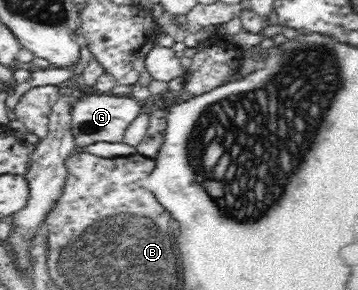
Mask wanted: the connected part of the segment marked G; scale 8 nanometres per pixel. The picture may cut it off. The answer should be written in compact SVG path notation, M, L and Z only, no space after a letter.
M84 92L75 93L75 98L75 103L71 105L71 132L77 150L97 141L122 141L127 126L141 114L141 104L125 95Z

